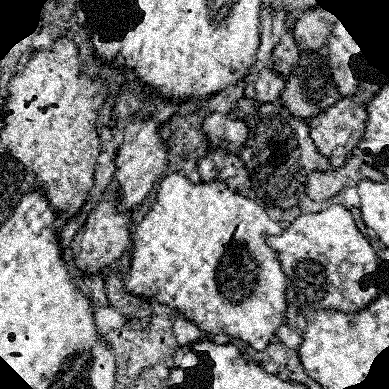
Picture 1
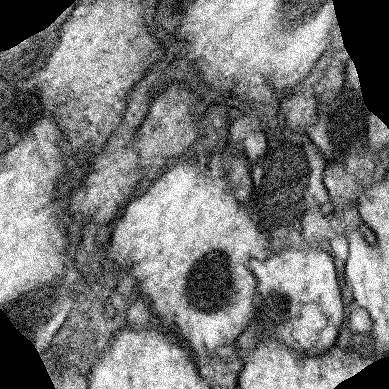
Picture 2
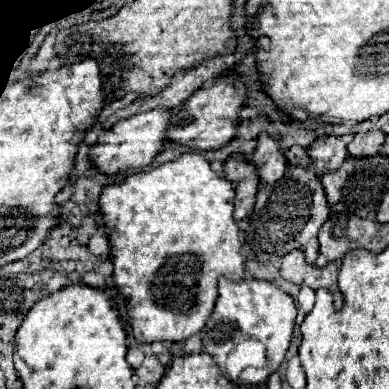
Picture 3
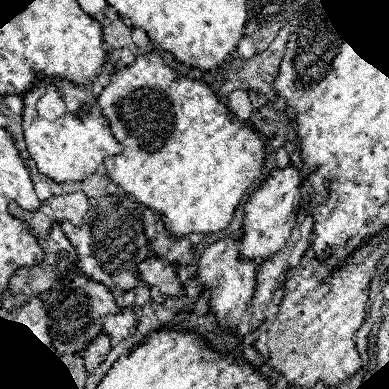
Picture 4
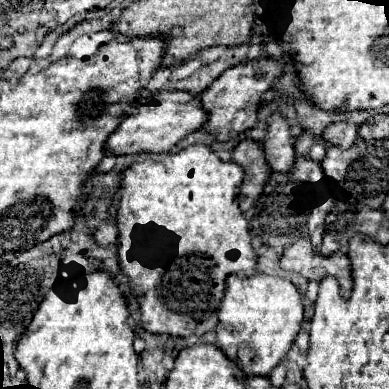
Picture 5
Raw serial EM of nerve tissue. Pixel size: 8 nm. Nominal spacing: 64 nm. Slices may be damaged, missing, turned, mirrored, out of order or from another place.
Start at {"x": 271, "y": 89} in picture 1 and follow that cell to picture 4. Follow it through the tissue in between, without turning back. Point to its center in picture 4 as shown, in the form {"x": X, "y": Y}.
{"x": 120, "y": 324}

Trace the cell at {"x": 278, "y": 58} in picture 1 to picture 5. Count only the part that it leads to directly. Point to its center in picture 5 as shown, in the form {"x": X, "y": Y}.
{"x": 380, "y": 127}

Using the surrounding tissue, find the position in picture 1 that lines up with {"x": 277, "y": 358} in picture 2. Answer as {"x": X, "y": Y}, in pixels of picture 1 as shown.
{"x": 329, "y": 318}

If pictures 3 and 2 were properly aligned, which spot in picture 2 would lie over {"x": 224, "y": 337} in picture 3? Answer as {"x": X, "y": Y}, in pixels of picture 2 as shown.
{"x": 280, "y": 313}

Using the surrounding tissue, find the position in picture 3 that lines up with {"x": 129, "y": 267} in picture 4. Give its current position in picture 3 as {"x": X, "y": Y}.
{"x": 291, "y": 180}

